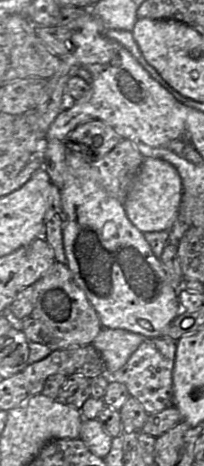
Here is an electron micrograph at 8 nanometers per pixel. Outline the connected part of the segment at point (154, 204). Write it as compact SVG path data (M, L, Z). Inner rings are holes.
M145 158L124 201L126 215L142 233L170 231L178 215L182 194L181 177L171 163L160 158Z

